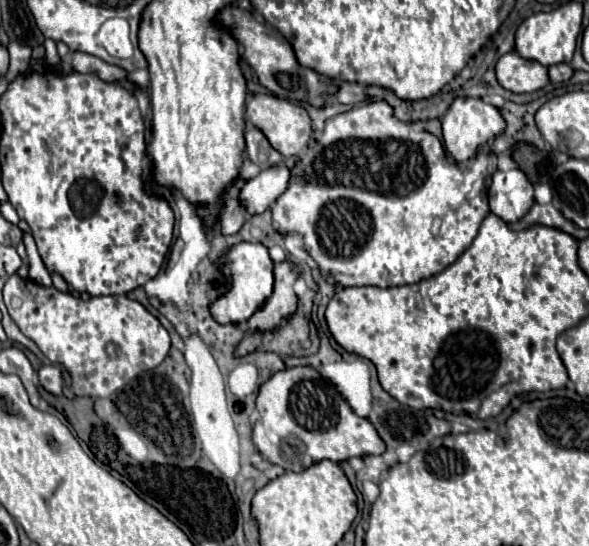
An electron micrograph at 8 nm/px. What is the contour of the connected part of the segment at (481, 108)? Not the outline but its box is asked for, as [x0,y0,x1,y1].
[442,98,502,162]

